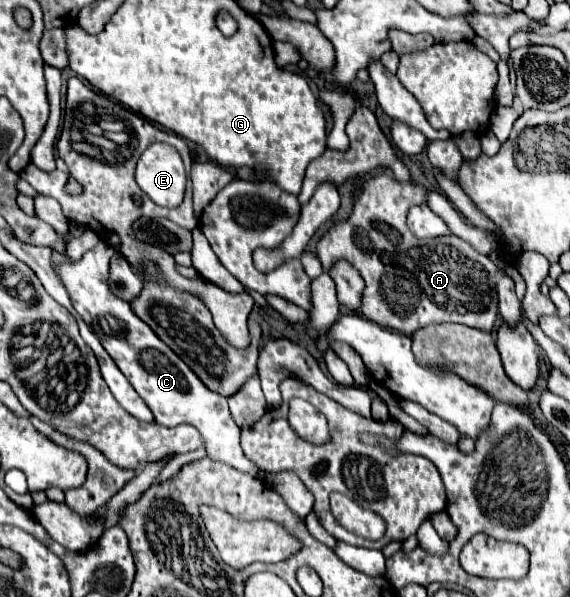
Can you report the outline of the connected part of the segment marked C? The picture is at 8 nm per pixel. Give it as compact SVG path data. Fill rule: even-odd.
M99 242L93 250L89 250L81 262L61 262L55 266L59 278L67 286L71 294L71 302L81 318L89 324L93 334L99 338L107 354L113 358L123 376L133 384L137 394L145 400L149 410L155 416L155 422L165 426L191 424L195 426L207 444L207 454L213 460L225 462L239 472L247 472L259 480L265 480L263 470L259 470L241 450L239 444L239 428L233 422L227 400L219 394L213 394L195 372L165 344L157 338L157 334L133 314L133 308L127 302L121 302L109 292L107 276L109 276L109 260L115 254L111 246ZM189 408L189 420L185 418L185 410Z

